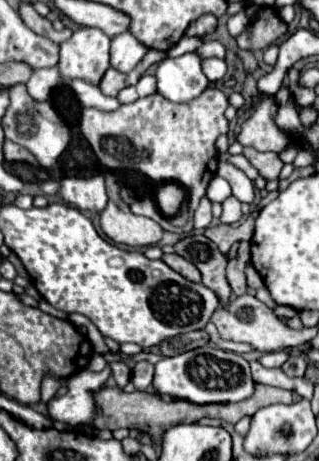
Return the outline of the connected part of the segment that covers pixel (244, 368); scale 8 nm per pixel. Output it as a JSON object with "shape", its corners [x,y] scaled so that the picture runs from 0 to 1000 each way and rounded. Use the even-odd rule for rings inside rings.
{"shape":[[[668,748],[505,779],[486,792],[480,835],[492,852],[517,852],[549,866],[586,866],[599,874],[743,874],[787,861],[799,844],[781,787],[755,770],[693,761]]]}

